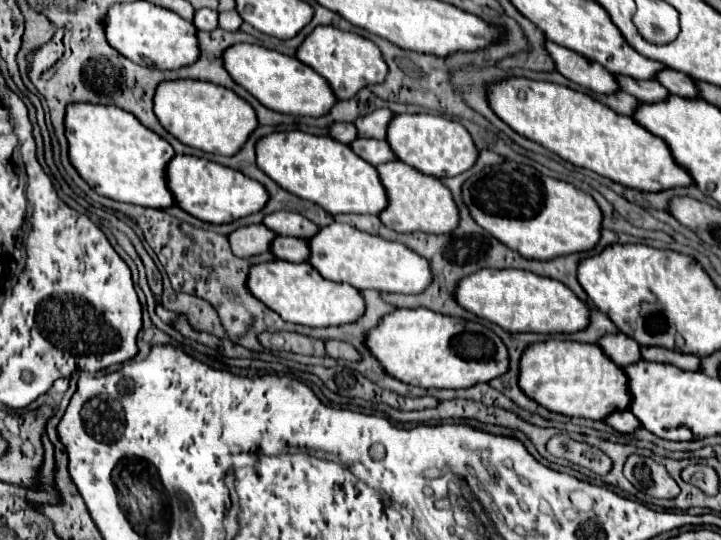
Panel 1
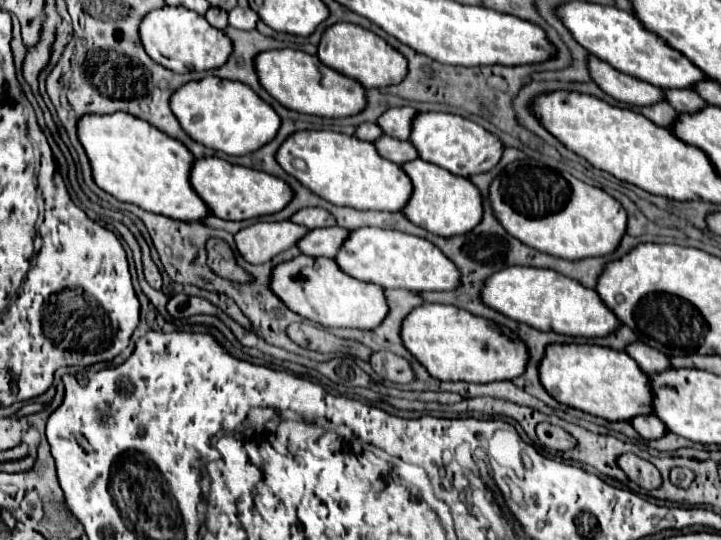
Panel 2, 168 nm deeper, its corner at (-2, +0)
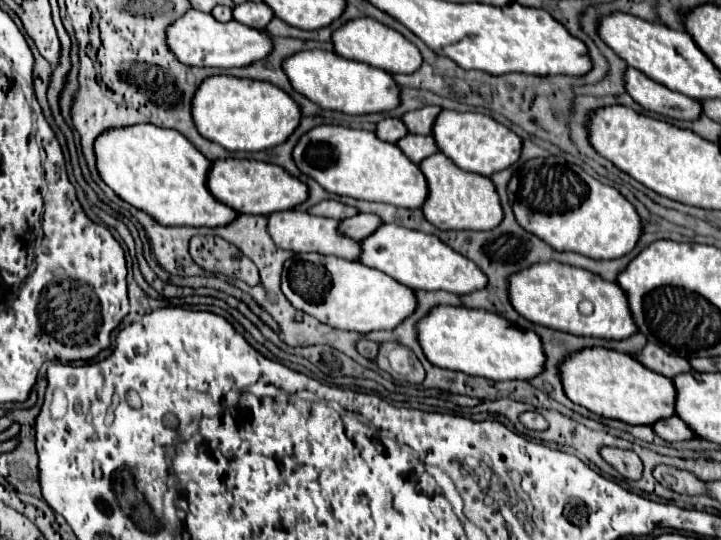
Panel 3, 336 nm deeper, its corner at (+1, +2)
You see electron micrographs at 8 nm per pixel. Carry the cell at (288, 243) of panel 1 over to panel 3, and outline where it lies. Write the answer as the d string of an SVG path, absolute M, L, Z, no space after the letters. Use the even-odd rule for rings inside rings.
M357 214L353 218L341 220L339 224L339 232L343 236L351 236L353 240L363 240L367 238L373 230L377 230L381 226L381 220L373 214Z

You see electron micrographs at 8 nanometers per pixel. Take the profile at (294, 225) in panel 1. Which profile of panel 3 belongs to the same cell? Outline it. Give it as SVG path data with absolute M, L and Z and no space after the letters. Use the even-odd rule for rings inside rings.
M323 200L315 206L311 206L307 210L309 214L315 214L315 216L325 216L325 218L333 218L333 220L343 220L343 218L349 218L349 216L355 216L357 210L351 208L351 206L345 206L337 200Z

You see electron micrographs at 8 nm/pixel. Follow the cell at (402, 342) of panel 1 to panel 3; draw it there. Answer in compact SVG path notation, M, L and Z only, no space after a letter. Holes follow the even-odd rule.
M435 306L417 322L417 338L425 358L445 370L483 376L487 380L529 380L543 370L541 340L531 330L513 326L499 314L465 306Z

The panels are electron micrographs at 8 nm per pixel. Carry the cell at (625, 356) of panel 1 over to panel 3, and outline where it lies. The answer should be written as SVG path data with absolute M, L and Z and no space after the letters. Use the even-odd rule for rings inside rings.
M651 342L641 352L635 352L631 356L635 360L639 360L645 368L651 368L651 370L667 376L667 378L673 378L681 372L691 372L691 366L687 364L685 358L671 356L663 348L659 348L657 344L651 344Z

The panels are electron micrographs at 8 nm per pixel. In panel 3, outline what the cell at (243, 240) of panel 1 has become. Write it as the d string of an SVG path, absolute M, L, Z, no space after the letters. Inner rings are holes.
M285 210L285 212L275 212L269 216L267 230L269 230L269 236L273 238L273 242L283 250L335 254L345 260L357 260L359 242L341 236L337 226L339 226L339 222L331 220L331 218L319 218L319 216L311 216L307 212L299 212L299 210Z

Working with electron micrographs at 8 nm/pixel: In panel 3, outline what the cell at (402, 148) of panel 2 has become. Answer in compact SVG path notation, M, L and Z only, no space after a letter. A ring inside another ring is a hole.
M407 134L407 136L403 136L403 140L397 142L397 146L399 146L399 150L403 150L405 156L411 158L411 162L415 162L415 164L437 152L437 146L435 146L433 136Z

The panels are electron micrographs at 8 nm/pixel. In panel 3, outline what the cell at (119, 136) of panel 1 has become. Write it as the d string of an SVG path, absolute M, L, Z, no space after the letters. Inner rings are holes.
M135 124L131 128L109 128L103 136L95 138L93 148L95 148L95 158L97 158L97 170L103 182L119 198L147 212L163 226L215 228L215 226L225 226L237 218L237 214L229 206L217 202L207 190L207 172L209 172L211 162L201 152L197 152L197 148L193 148L191 142L183 134L175 130L157 128L153 124Z

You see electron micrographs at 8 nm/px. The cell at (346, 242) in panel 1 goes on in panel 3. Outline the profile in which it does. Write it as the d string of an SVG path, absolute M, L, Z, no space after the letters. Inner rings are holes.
M383 224L383 228L373 232L373 236L367 236L367 240L361 242L359 262L385 272L387 276L413 290L447 290L461 296L481 290L487 284L485 274L471 260L459 256L437 236L409 230L397 224Z

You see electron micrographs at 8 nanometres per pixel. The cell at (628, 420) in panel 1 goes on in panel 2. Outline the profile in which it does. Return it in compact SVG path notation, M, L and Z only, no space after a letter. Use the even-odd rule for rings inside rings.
M648 414L648 416L638 416L632 418L632 426L638 430L638 434L642 438L662 438L666 436L666 424L656 416L656 414Z

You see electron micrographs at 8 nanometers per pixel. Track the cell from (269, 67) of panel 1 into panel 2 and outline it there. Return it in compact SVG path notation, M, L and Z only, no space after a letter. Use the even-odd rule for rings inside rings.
M270 50L258 56L258 76L262 86L286 108L316 114L326 118L346 118L362 112L366 108L366 88L354 80L344 76L338 70L324 66L318 56L310 56L302 50Z

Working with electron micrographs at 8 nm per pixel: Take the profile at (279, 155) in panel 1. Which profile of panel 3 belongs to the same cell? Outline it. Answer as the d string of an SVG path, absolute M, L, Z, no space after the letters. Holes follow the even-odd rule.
M325 124L315 126L295 144L293 160L305 176L311 176L327 192L337 196L385 202L401 208L421 208L427 198L427 182L419 166L407 160L395 144L383 142L367 130L351 130Z

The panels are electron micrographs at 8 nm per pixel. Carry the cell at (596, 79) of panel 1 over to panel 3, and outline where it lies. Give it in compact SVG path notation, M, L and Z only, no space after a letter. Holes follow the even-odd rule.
M627 68L623 80L627 94L645 110L677 120L693 120L701 116L701 104L697 100L673 92L659 82L653 82L635 68Z

